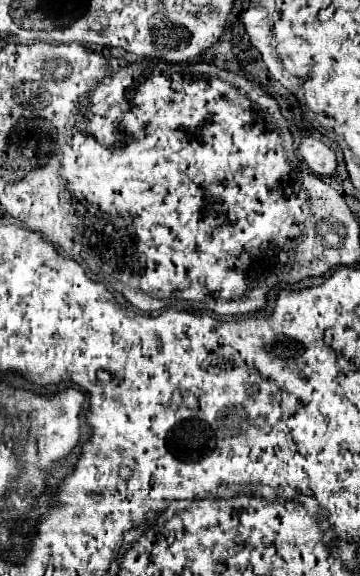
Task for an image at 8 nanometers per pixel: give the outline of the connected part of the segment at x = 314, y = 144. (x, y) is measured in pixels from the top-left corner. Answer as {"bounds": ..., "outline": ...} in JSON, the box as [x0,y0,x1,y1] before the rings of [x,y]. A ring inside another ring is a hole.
{"bounds":[297,137,337,177],"outline":[[[303,137],[297,153],[303,157],[303,161],[309,165],[311,171],[315,171],[321,177],[335,177],[337,173],[337,161],[335,153],[319,139]]]}

